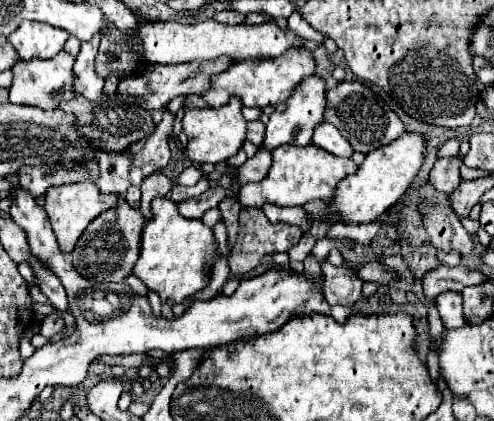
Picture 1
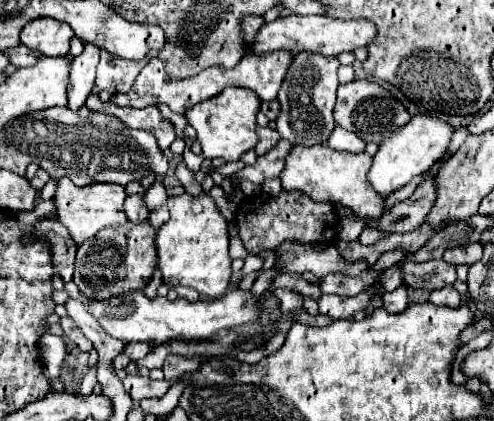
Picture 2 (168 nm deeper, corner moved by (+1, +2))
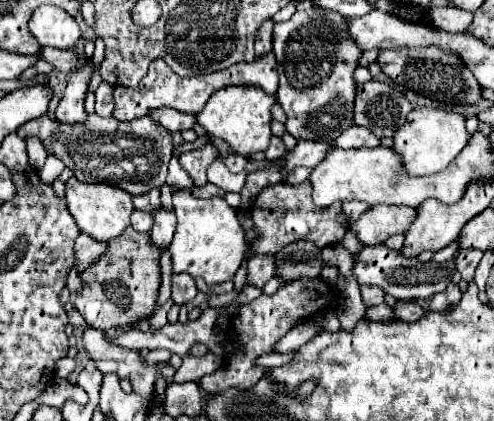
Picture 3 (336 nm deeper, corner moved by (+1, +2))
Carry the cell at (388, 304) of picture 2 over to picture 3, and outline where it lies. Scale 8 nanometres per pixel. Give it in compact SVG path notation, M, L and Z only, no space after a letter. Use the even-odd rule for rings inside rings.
M399 301L395 305L395 315L401 319L401 321L417 321L419 317L423 317L427 311L423 307L419 307L415 301Z

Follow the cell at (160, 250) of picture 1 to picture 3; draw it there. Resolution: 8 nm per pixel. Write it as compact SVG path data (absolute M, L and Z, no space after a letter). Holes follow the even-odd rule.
M187 189L173 193L173 207L175 207L175 215L177 215L177 221L179 221L173 243L169 245L169 251L171 251L171 257L173 257L173 271L175 273L185 271L195 279L203 277L207 285L219 285L219 283L231 281L235 277L237 269L241 267L241 263L245 261L245 253L249 251L243 227L237 219L237 209L229 207L223 197L199 199L199 197L193 197Z

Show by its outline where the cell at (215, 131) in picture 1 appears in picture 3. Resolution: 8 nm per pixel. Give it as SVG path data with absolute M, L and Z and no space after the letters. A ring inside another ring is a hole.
M241 85L241 87L223 87L207 101L205 109L197 115L199 125L211 135L221 137L231 145L233 151L239 155L249 157L255 151L267 151L271 141L271 107L277 103L275 95L263 93L259 87Z

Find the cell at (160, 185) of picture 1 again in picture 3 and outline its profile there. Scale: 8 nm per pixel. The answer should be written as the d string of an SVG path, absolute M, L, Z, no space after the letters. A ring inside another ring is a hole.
M159 209L159 211L153 213L153 217L155 217L155 225L153 225L151 233L149 233L151 243L155 247L159 247L159 249L165 249L167 245L171 245L171 237L175 233L175 225L177 225L175 215L165 211L165 209Z

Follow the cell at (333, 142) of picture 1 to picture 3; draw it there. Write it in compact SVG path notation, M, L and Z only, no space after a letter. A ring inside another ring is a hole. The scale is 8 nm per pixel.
M353 125L335 139L335 145L339 149L359 149L359 147L377 147L381 145L381 141L369 129Z

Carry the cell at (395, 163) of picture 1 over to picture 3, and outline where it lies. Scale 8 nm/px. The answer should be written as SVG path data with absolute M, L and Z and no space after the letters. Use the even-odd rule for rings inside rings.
M419 107L407 115L405 125L393 135L393 139L393 149L403 157L405 173L411 177L421 177L443 171L451 163L451 159L457 157L461 149L467 145L469 133L465 129L465 117L461 113Z

